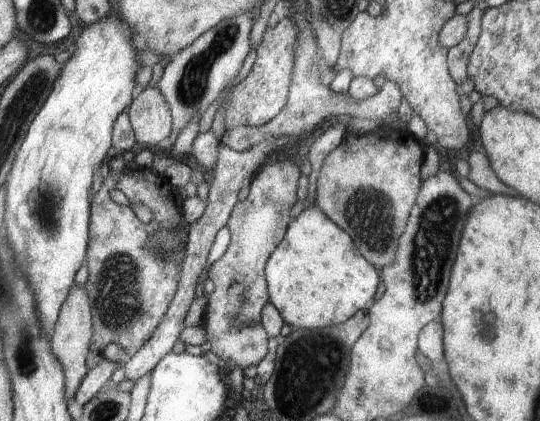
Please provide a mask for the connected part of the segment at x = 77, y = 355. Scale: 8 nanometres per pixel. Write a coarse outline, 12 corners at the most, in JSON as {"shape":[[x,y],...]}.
{"shape":[[73,285],[50,336],[71,405],[92,339],[91,301]]}

